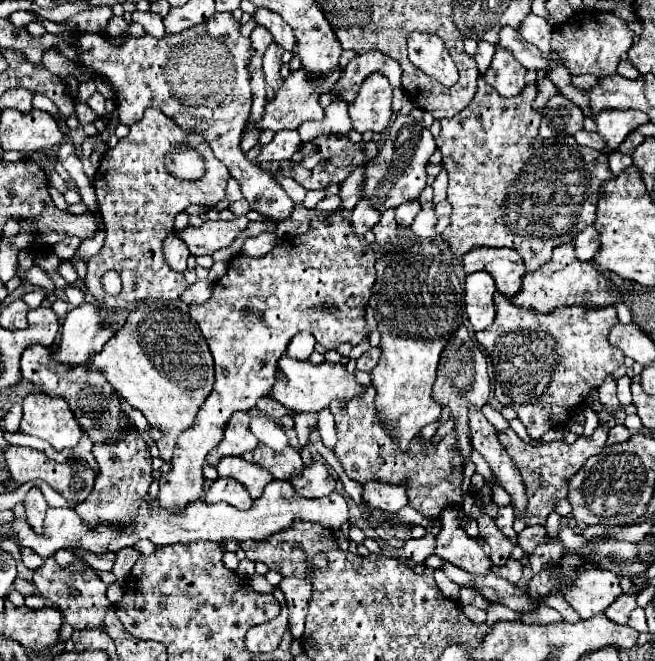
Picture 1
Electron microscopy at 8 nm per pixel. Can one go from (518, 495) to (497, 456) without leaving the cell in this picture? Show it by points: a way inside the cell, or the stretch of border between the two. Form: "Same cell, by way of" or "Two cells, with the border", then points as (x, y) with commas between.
Same cell, by way of (497, 472)

